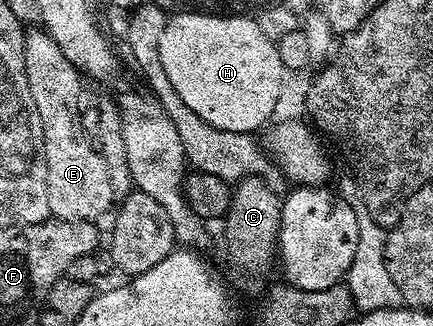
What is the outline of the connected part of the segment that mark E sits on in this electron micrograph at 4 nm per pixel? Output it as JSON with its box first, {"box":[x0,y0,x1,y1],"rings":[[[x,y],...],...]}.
{"box":[24,27,114,223],"rings":[[[32,27],[25,32],[24,62],[26,63],[26,83],[30,83],[30,95],[34,95],[34,107],[38,107],[38,119],[42,119],[42,135],[44,136],[44,150],[46,151],[46,199],[48,200],[49,214],[61,221],[75,221],[77,223],[95,222],[97,220],[95,217],[100,217],[108,208],[110,208],[109,210],[113,208],[114,198],[110,191],[110,179],[106,176],[106,163],[102,163],[100,150],[90,140],[89,134],[88,137],[84,134],[84,125],[80,122],[80,80],[82,80],[82,74],[79,69],[75,69],[72,66],[70,59],[66,59],[66,55],[62,55],[58,43],[54,43],[54,39],[47,29],[43,27]]]}

